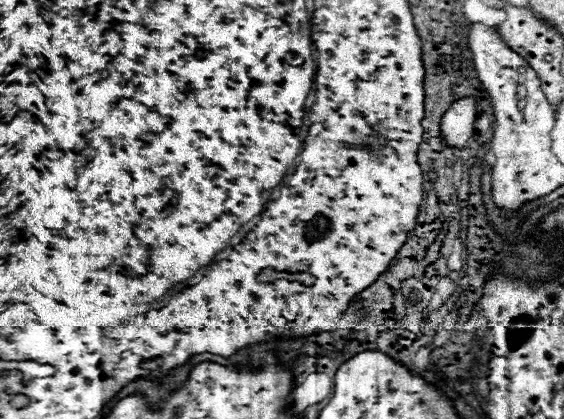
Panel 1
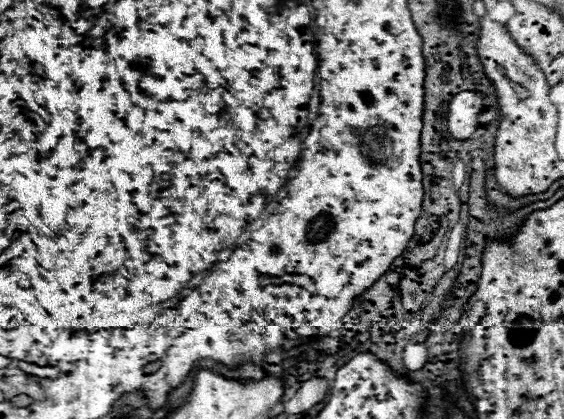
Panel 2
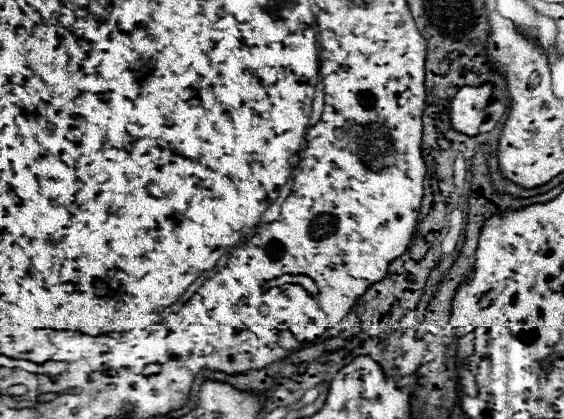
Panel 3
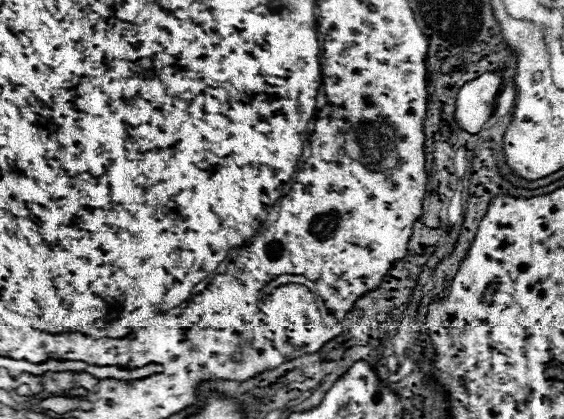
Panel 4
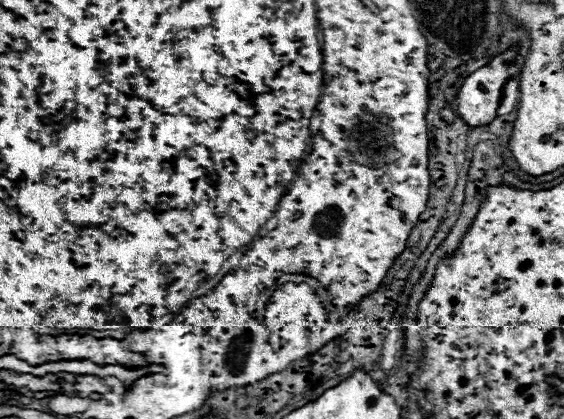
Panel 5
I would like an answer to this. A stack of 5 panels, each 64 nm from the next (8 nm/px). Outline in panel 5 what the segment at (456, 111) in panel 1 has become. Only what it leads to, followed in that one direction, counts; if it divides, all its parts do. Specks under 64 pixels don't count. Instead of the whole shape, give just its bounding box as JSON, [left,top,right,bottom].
[458,50,514,128]

